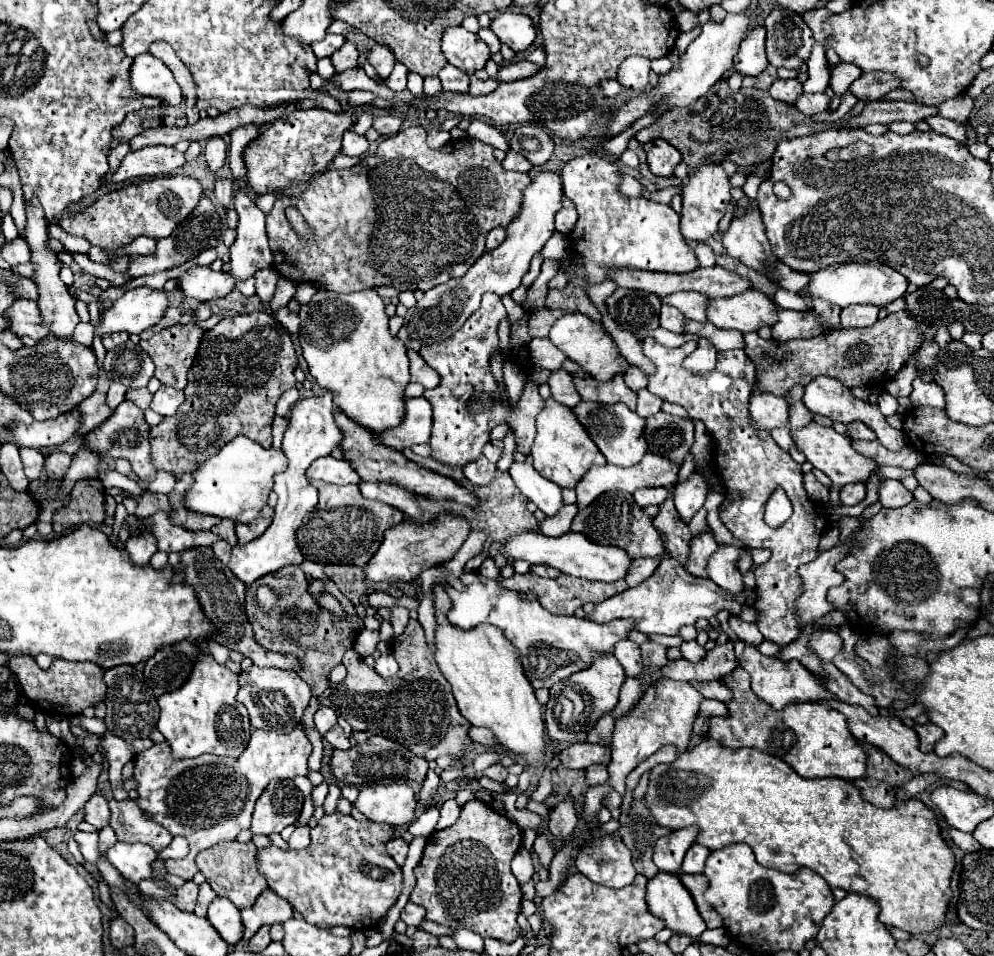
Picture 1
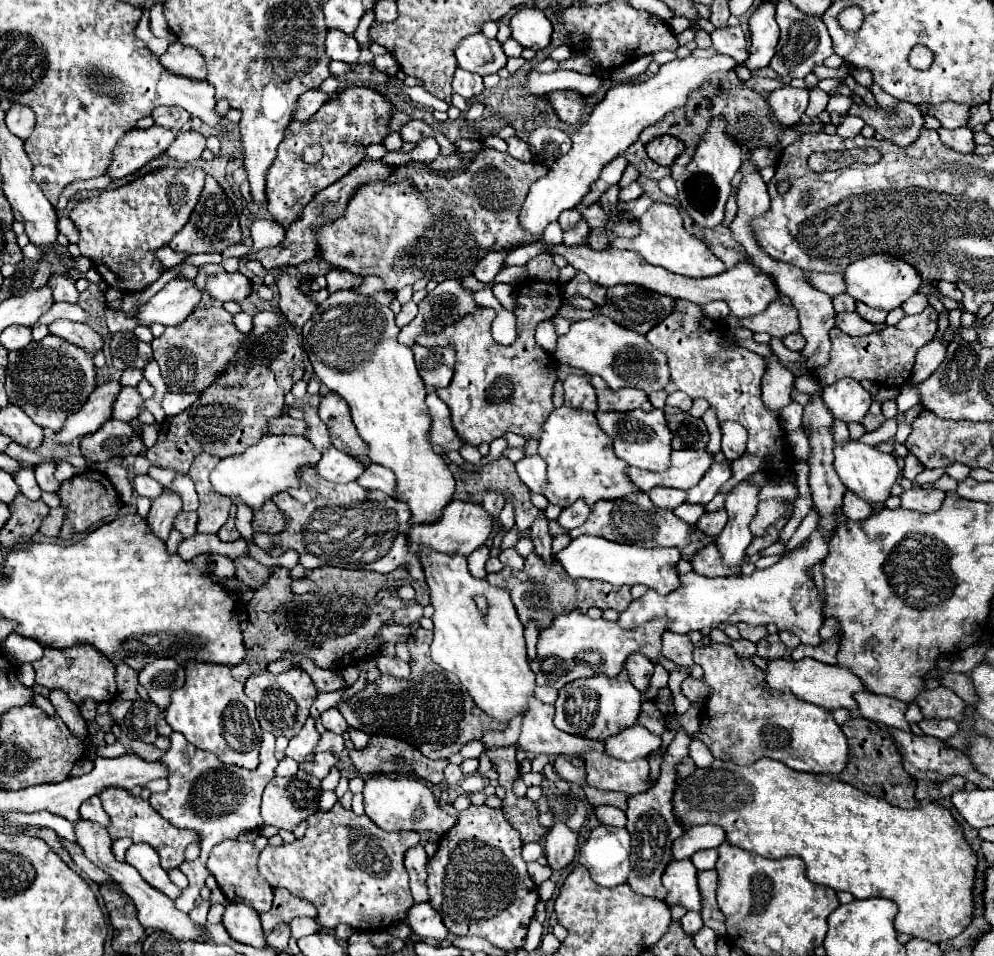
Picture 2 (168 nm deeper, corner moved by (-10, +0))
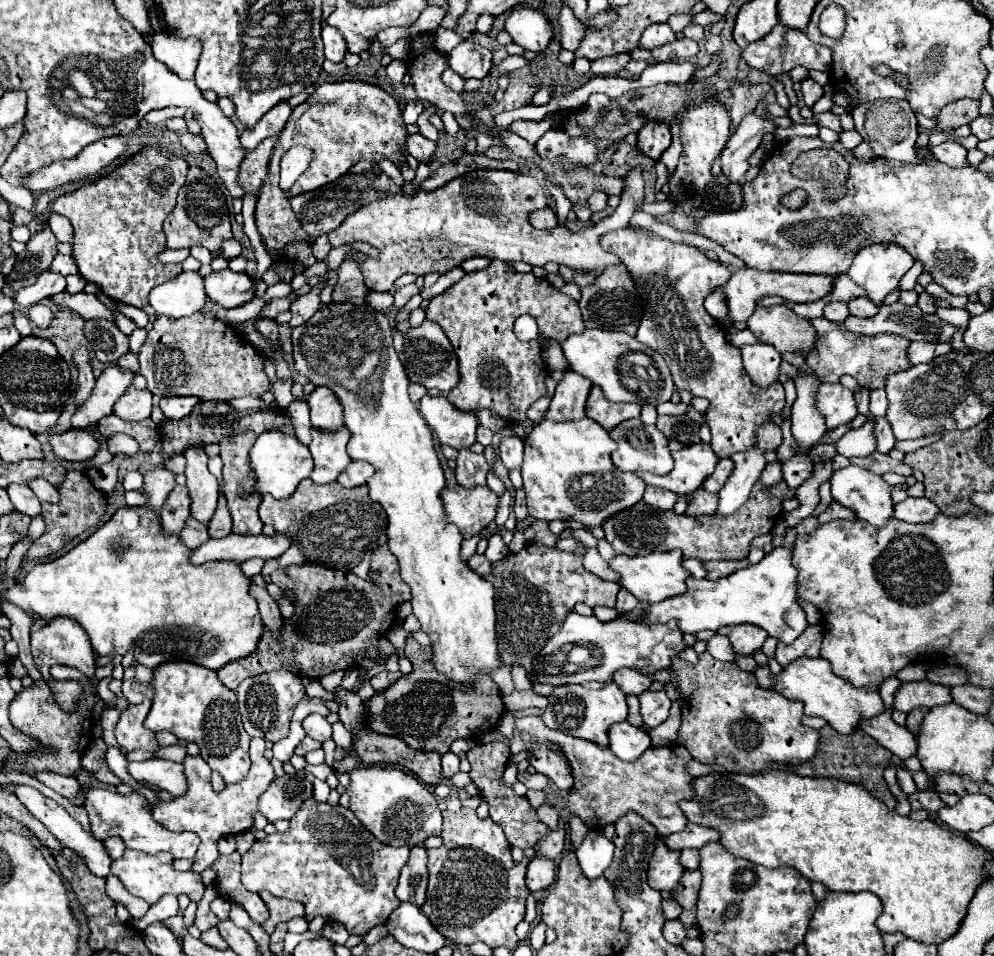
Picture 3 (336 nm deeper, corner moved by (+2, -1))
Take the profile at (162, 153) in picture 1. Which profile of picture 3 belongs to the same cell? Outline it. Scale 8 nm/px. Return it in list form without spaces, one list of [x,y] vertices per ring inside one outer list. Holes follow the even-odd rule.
[[[184,131],[178,141],[188,153],[204,153],[206,151],[206,143],[204,143],[202,135],[192,135],[190,131]]]

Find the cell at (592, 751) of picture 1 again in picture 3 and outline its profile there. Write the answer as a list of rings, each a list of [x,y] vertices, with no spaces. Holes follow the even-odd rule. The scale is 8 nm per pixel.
[[[628,721],[616,723],[608,729],[610,751],[622,761],[636,761],[652,743],[650,735],[640,727],[630,725]]]

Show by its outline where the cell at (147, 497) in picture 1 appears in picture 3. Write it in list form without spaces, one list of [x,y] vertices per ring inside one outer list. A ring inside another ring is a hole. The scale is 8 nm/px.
[[[188,519],[184,529],[178,533],[178,537],[188,549],[196,549],[204,541],[208,541],[208,529],[206,525],[200,525],[196,519]]]

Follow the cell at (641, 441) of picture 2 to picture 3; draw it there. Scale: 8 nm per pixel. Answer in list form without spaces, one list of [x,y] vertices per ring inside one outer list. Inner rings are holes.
[[[628,419],[620,425],[616,425],[616,429],[610,429],[608,433],[618,443],[618,449],[612,453],[612,461],[614,461],[616,469],[632,471],[632,473],[650,471],[656,475],[666,475],[672,471],[674,461],[668,451],[668,439],[664,437],[662,431],[656,429],[656,425],[644,425],[640,419]]]

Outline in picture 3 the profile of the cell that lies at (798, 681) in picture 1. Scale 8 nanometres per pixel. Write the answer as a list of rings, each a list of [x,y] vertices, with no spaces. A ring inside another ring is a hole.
[[[822,657],[818,659],[800,659],[800,661],[792,661],[790,665],[786,665],[780,673],[772,675],[774,691],[780,691],[786,699],[792,701],[804,701],[804,705],[808,705],[808,715],[816,715],[826,719],[838,733],[852,733],[858,727],[858,721],[862,717],[874,717],[878,713],[882,713],[884,703],[878,695],[876,689],[856,689],[850,685],[850,681],[838,677],[832,671],[832,665],[828,661],[824,661]]]

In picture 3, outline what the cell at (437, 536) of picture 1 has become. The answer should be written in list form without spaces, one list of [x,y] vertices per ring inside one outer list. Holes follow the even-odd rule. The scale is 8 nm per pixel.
[[[488,487],[444,489],[442,501],[446,521],[454,523],[464,539],[478,535],[496,517],[498,495],[492,493]]]

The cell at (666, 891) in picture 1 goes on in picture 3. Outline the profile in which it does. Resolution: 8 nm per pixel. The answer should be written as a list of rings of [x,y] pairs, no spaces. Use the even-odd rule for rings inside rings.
[[[658,841],[650,859],[648,885],[652,889],[672,893],[682,875],[684,875],[684,867],[680,865],[680,853],[670,851],[662,841]]]

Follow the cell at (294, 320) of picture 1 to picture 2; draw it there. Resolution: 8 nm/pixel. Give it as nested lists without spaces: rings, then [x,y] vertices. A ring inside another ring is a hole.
[[[286,270],[280,272],[278,280],[276,280],[278,292],[280,292],[280,310],[286,316],[286,320],[294,326],[304,326],[306,320],[312,316],[312,312],[318,310],[318,302],[310,300],[308,294],[304,294],[300,290],[300,278],[290,276]]]

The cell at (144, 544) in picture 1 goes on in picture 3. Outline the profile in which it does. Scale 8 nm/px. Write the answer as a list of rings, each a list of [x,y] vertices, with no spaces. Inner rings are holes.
[[[158,467],[156,471],[144,475],[144,493],[148,497],[146,507],[152,513],[156,513],[156,517],[160,517],[160,509],[162,509],[164,501],[168,499],[168,493],[172,491],[174,485],[176,485],[174,473],[170,473],[168,469]]]

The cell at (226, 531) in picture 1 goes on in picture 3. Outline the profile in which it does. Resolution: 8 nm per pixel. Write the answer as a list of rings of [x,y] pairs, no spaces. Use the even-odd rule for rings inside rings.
[[[220,497],[216,513],[214,513],[212,521],[208,523],[208,533],[212,539],[220,539],[220,537],[226,537],[230,531],[232,531],[232,517],[230,517],[226,499]]]

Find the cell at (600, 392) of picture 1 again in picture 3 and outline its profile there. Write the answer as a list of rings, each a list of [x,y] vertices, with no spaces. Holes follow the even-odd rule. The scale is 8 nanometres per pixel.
[[[592,387],[588,401],[586,401],[586,417],[594,419],[596,423],[600,423],[604,429],[612,429],[618,423],[632,419],[632,417],[640,417],[640,405],[632,405],[632,403],[612,403],[604,397],[600,387]]]

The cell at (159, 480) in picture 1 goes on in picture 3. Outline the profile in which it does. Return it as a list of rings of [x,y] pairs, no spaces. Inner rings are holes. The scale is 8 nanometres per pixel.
[[[176,485],[170,495],[168,501],[162,507],[162,533],[164,535],[176,535],[180,533],[180,529],[184,527],[186,519],[190,517],[190,495],[188,489],[184,485]]]

